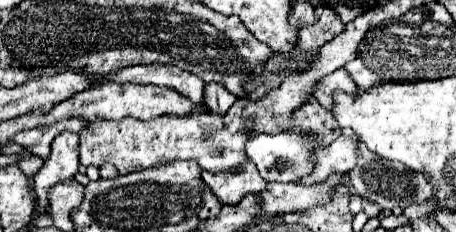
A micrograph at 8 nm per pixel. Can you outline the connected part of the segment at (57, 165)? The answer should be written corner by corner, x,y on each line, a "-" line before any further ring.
62,132
54,138
52,142
52,154
44,162
44,166
38,170
34,176
36,180
36,194
38,194
38,204
40,210
46,212
48,208
48,190
56,182
70,180
78,172
80,160
78,160
78,134
72,132

